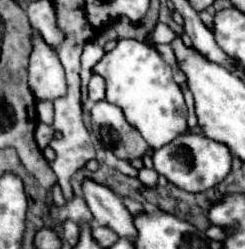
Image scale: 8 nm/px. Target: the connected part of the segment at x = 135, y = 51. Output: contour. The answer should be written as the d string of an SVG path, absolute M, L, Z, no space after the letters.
M119 39L115 49L107 51L93 67L93 73L105 79L105 99L123 111L127 123L141 133L151 149L159 149L165 143L171 143L177 135L187 133L187 105L183 91L173 81L171 67L153 45L135 39Z

